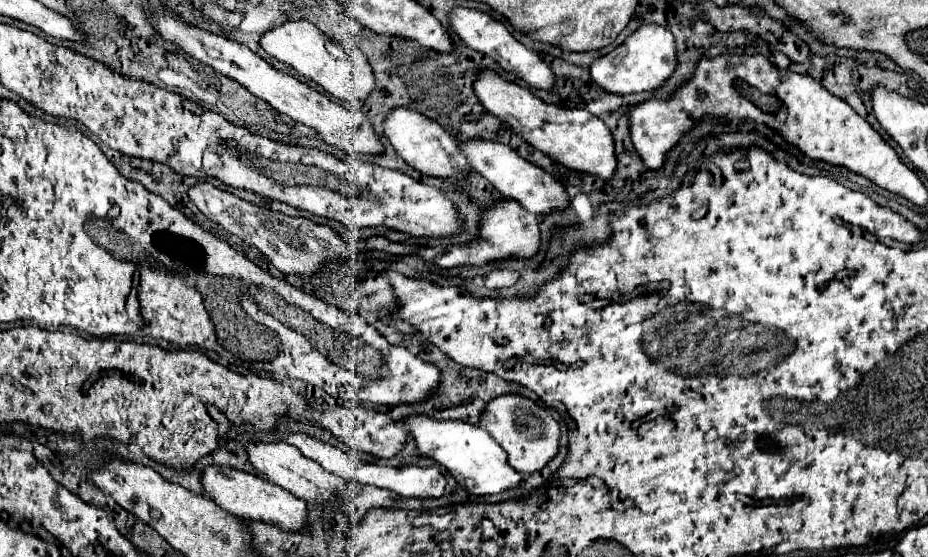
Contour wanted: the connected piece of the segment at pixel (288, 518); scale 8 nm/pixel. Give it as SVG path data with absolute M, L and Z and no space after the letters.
M205 466L201 474L201 486L207 494L207 498L219 506L225 508L227 512L233 512L235 516L241 516L245 520L265 520L271 524L277 524L285 530L301 530L305 526L305 516L307 516L307 504L291 492L283 490L277 484L271 484L269 480L263 480L255 474L235 470L229 466Z

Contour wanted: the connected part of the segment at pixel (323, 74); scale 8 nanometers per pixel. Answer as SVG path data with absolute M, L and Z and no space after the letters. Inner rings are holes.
M307 20L285 22L281 26L275 26L267 30L265 36L261 36L259 44L269 56L293 66L299 74L317 82L335 98L343 98L347 102L361 102L369 96L369 92L375 86L373 70L361 50L343 48L335 44L331 38L327 38L319 28L315 28Z

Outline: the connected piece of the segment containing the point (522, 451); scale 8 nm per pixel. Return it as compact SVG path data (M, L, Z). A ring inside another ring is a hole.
M503 394L489 400L481 412L479 426L485 428L497 444L507 452L507 464L521 474L533 474L541 470L559 448L559 424L537 402L523 398L521 394Z

